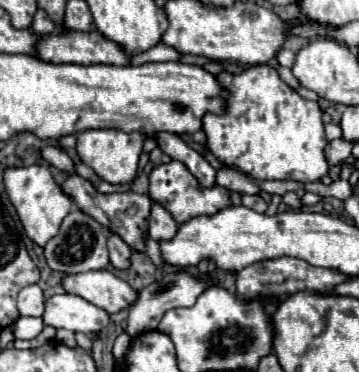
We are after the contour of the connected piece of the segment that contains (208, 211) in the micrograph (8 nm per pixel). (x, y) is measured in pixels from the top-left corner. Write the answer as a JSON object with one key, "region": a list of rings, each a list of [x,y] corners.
{"region":[[[169,161],[165,165],[157,165],[151,171],[151,175],[149,175],[149,197],[153,201],[161,203],[175,217],[177,223],[189,221],[189,217],[197,217],[197,215],[213,215],[225,207],[231,207],[229,191],[225,187],[219,187],[219,185],[213,185],[209,189],[203,187],[181,161]]]}

